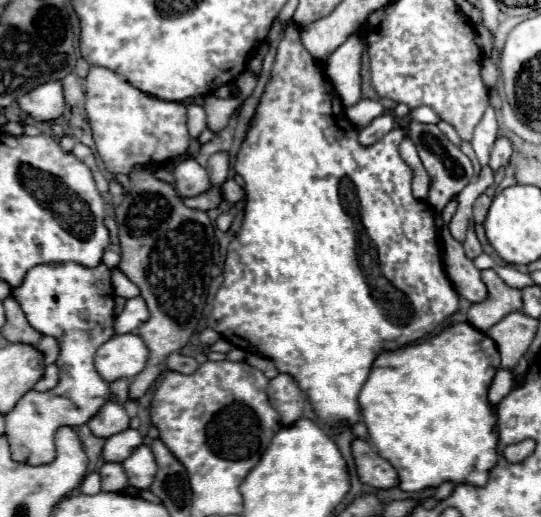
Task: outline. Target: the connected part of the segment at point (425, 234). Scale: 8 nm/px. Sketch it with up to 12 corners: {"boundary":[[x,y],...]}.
{"boundary":[[294,22],[208,326],[356,424],[458,310],[392,128]]}

